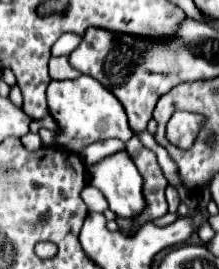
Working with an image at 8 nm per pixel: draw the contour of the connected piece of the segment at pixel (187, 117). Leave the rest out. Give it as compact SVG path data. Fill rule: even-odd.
M175 112L167 122L167 140L177 148L191 148L203 124L203 116L193 112Z

